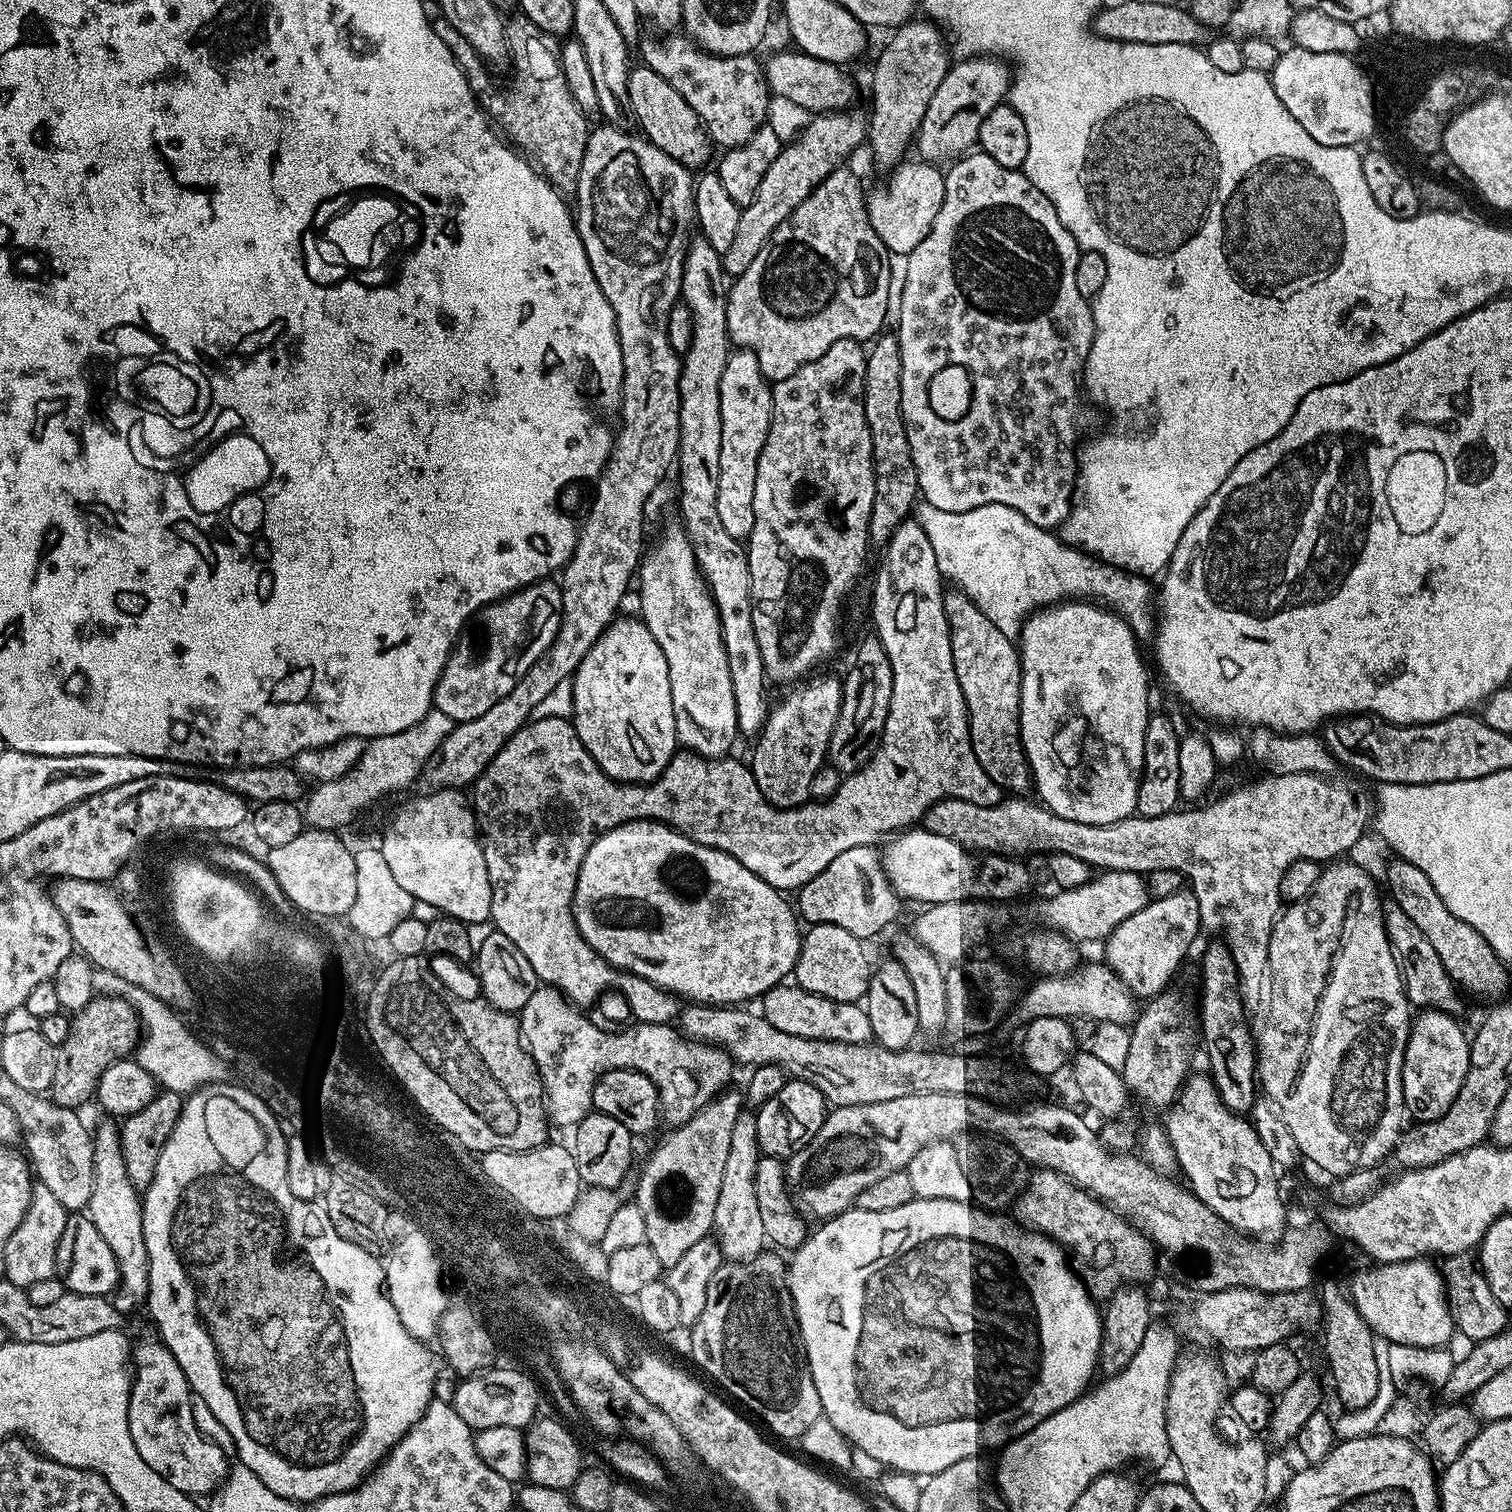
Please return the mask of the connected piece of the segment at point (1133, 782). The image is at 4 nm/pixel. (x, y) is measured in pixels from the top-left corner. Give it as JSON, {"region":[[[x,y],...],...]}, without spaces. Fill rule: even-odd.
{"region":[[[1061,602],[1051,605],[1047,608],[1039,609],[1032,613],[1023,621],[1024,637],[1018,640],[1018,651],[1020,654],[1020,741],[1024,747],[1024,753],[1028,759],[1028,769],[1032,771],[1032,783],[1034,785],[1035,795],[1038,797],[1039,803],[1049,808],[1054,814],[1058,814],[1058,818],[1066,818],[1070,822],[1086,822],[1094,826],[1106,826],[1118,822],[1122,818],[1133,815],[1138,802],[1138,786],[1144,774],[1144,747],[1146,746],[1146,726],[1148,725],[1148,717],[1150,709],[1148,709],[1148,668],[1144,665],[1144,656],[1140,653],[1141,641],[1138,639],[1132,627],[1129,626],[1127,620],[1123,616],[1112,611],[1107,606],[1101,606],[1096,602]]]}

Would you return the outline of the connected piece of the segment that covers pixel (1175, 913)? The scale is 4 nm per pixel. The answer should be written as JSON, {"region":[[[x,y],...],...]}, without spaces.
{"region":[[[1181,890],[1161,900],[1153,899],[1138,914],[1130,914],[1126,922],[1119,924],[1108,939],[1103,941],[1103,959],[1109,968],[1126,982],[1137,997],[1153,998],[1165,991],[1172,975],[1188,956],[1196,935],[1201,935],[1198,898],[1190,890]]]}

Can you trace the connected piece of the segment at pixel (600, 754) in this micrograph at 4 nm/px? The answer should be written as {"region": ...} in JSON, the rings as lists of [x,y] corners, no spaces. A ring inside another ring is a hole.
{"region":[[[643,619],[613,620],[590,646],[571,681],[574,710],[570,719],[600,769],[622,784],[649,784],[660,777],[678,751],[674,698],[670,698],[666,654]]]}

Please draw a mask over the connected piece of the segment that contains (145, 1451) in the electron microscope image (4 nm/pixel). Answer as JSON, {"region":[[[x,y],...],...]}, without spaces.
{"region":[[[153,1338],[153,1340],[142,1341],[140,1345],[137,1343],[130,1360],[134,1365],[134,1375],[128,1407],[128,1425],[130,1426],[130,1438],[134,1438],[134,1446],[138,1446],[138,1454],[142,1454],[142,1462],[146,1462],[150,1470],[158,1470],[158,1474],[162,1474],[162,1478],[166,1478],[166,1482],[170,1482],[174,1490],[182,1490],[187,1496],[197,1498],[211,1497],[212,1493],[228,1477],[230,1456],[200,1432],[192,1409],[194,1393],[188,1384],[182,1366],[178,1366],[178,1358],[167,1345]]]}

